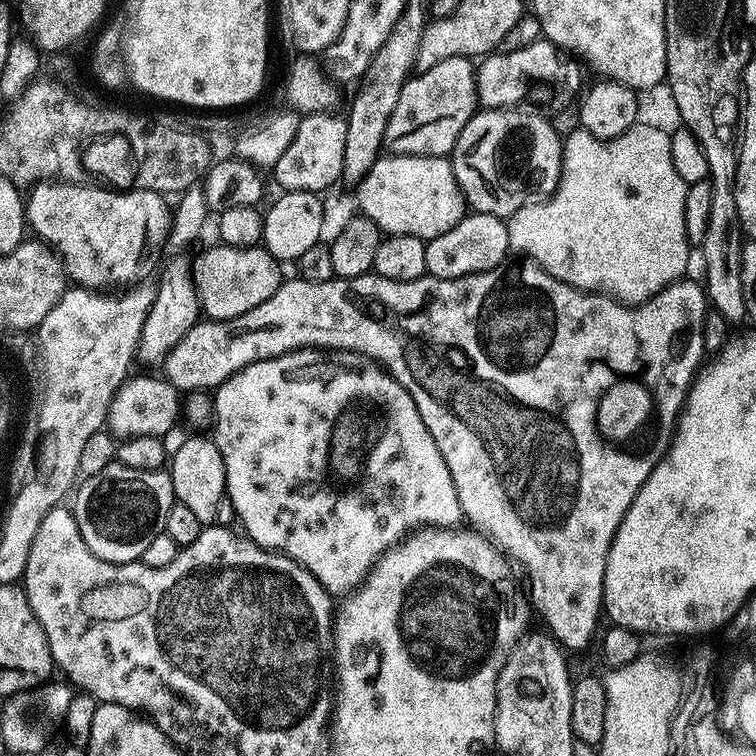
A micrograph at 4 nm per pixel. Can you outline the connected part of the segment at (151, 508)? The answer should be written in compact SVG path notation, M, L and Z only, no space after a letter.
M119 462L111 463L75 489L74 515L95 556L111 564L135 564L142 550L164 535L170 506L177 503L172 474L168 470L134 470Z

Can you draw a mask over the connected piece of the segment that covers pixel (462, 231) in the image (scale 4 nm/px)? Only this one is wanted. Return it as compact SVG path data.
M485 212L465 214L446 234L427 241L427 275L437 276L439 280L453 280L459 276L469 276L479 272L488 272L505 263L504 255L509 255L508 225L499 216Z

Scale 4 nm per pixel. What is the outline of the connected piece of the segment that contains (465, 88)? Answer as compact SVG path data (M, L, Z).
M466 56L437 60L434 66L409 76L402 86L402 94L398 94L398 106L394 106L394 114L390 114L388 119L386 140L389 145L392 143L391 151L409 156L448 156L458 142L458 134L462 134L466 122L470 122L472 115L478 111L476 76L477 65Z

